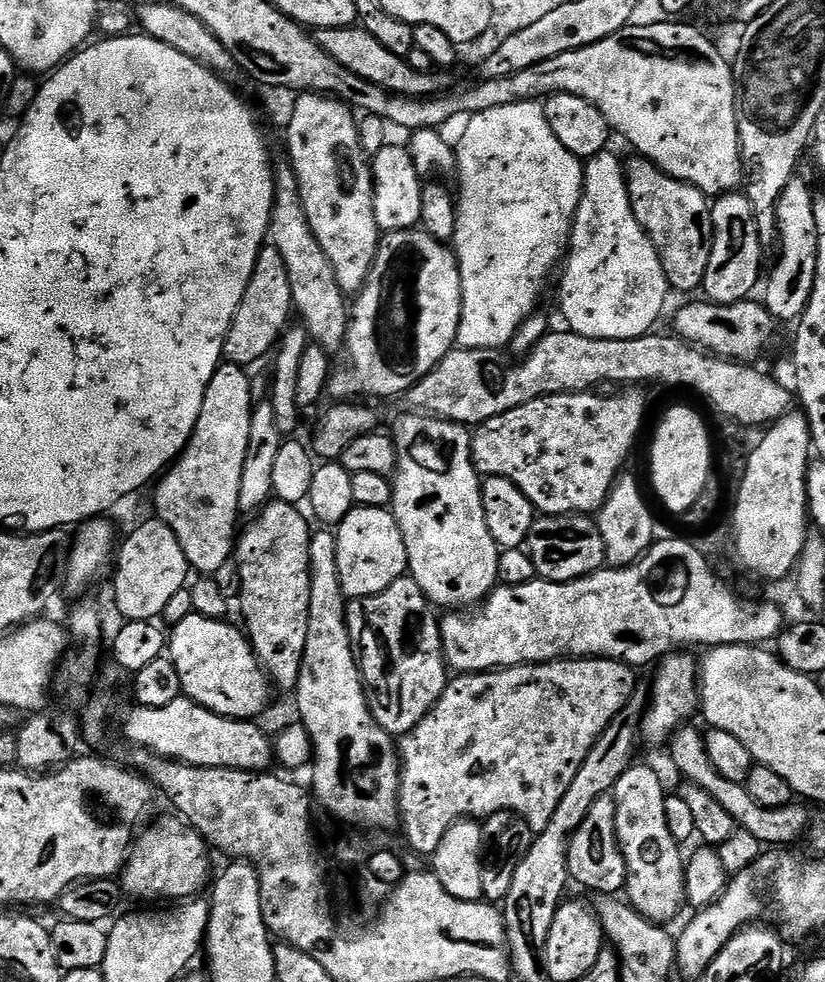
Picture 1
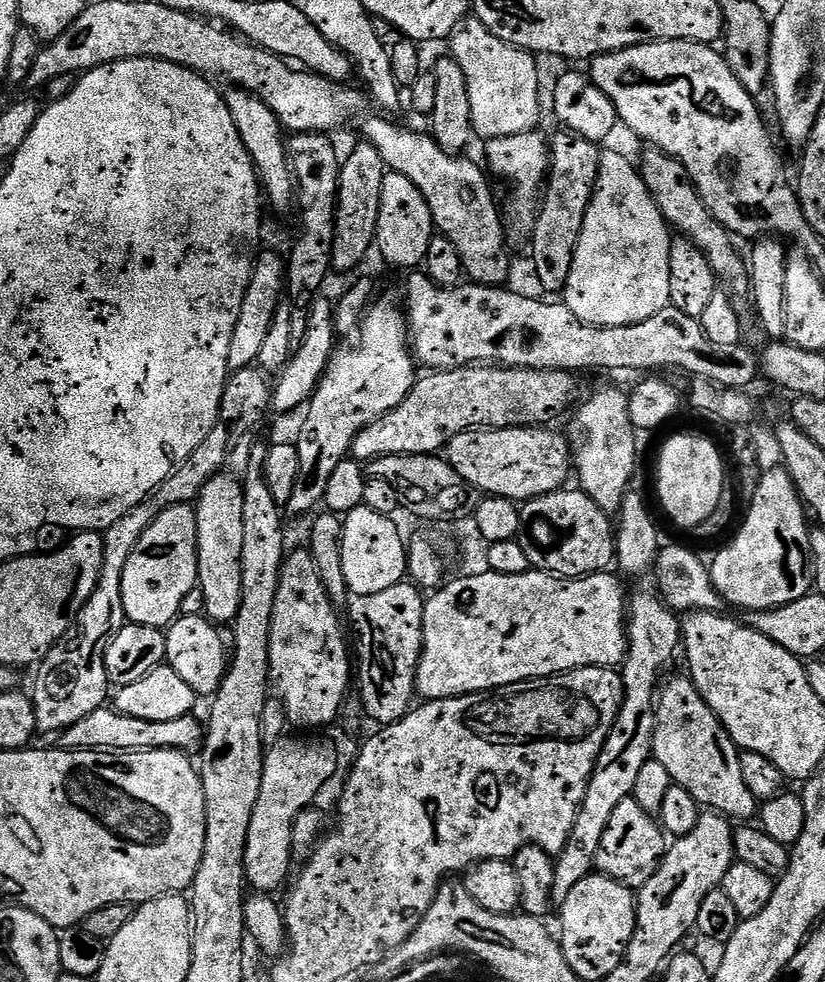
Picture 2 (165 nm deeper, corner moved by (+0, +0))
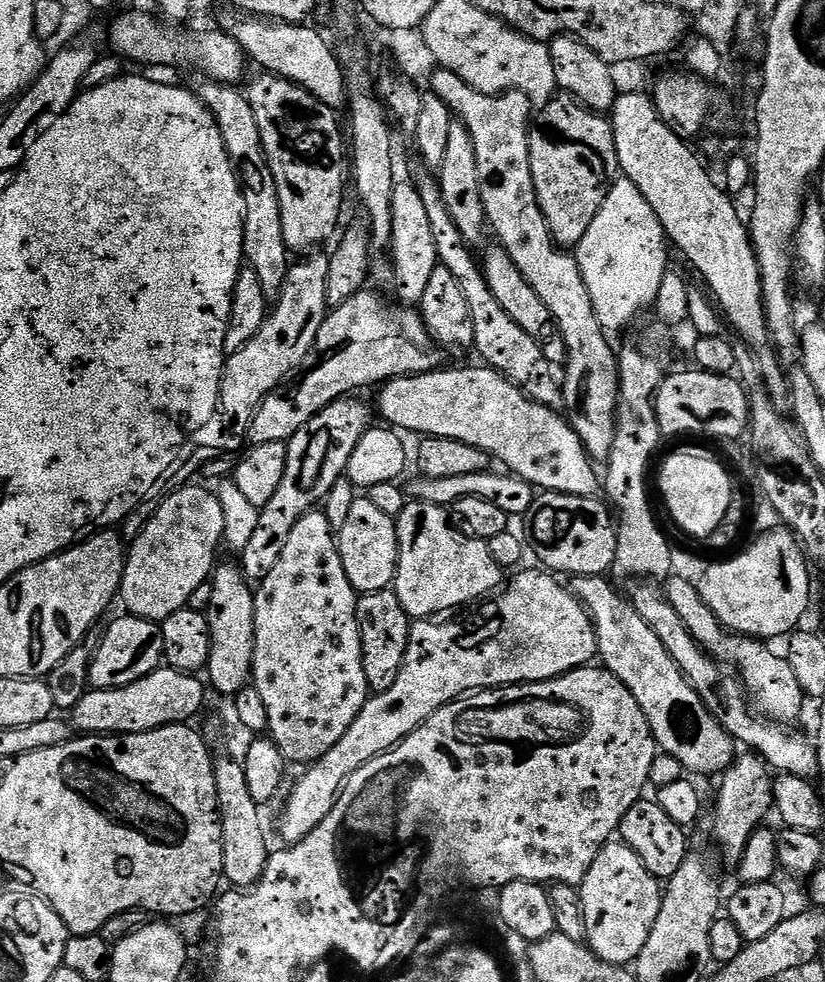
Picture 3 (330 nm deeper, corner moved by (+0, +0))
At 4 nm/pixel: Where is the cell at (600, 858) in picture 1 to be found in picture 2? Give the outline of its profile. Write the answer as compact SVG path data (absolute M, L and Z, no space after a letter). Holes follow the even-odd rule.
M630 795L618 802L610 822L606 822L606 834L602 834L602 842L598 846L598 854L594 865L601 876L609 876L627 888L639 890L654 878L658 866L664 860L666 851L666 833L654 819L653 813L642 810L635 796Z

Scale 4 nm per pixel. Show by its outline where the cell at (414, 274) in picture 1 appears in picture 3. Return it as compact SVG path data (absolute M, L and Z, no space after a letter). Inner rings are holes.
M360 398L336 400L326 406L326 410L310 418L307 426L287 441L286 474L282 474L282 482L278 485L274 498L270 498L270 502L266 502L266 506L260 509L258 527L254 530L250 543L238 556L239 567L244 569L249 581L259 582L266 578L266 574L270 574L270 569L278 562L278 558L282 558L282 549L290 539L298 518L323 502L334 485L347 473L354 446L358 446L358 442L374 424L373 409L368 409L362 401L356 399Z

